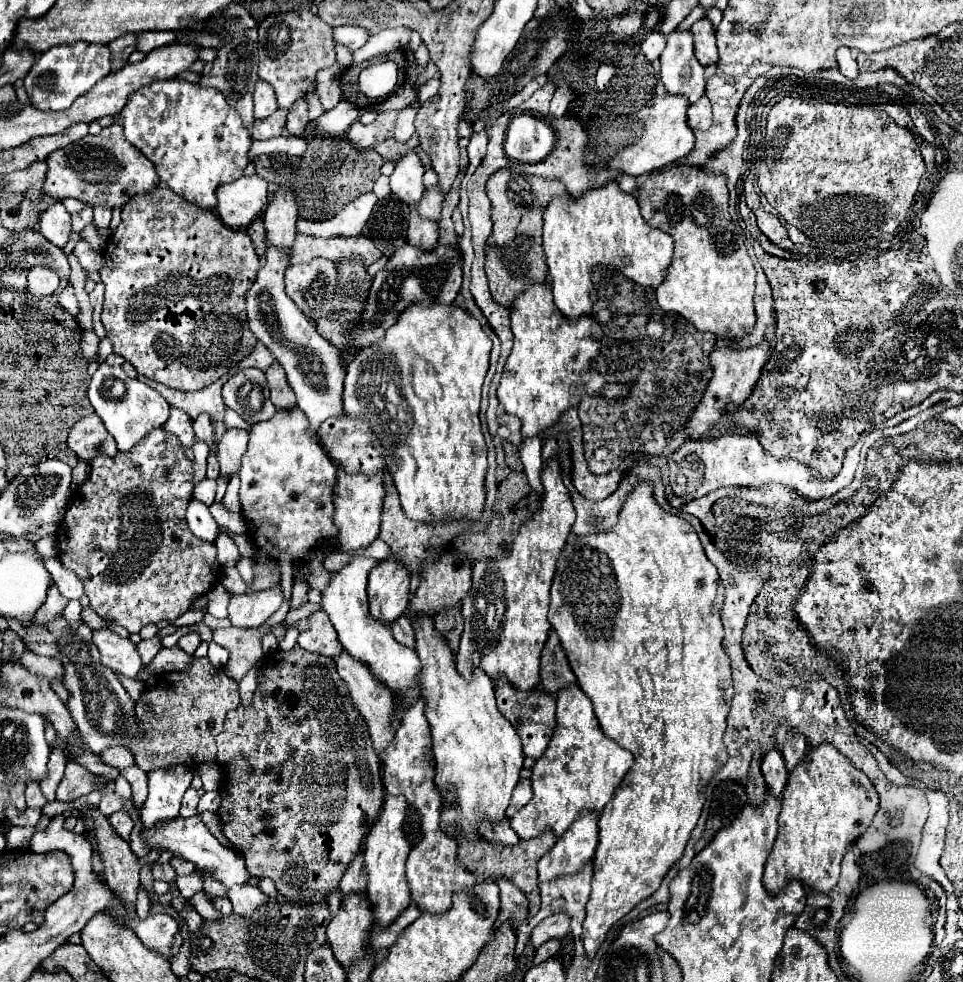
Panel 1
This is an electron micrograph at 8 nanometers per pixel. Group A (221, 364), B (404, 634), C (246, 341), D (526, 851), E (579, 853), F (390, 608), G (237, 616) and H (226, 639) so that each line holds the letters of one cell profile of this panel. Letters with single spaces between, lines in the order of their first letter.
A C
B
D
E
F
G
H

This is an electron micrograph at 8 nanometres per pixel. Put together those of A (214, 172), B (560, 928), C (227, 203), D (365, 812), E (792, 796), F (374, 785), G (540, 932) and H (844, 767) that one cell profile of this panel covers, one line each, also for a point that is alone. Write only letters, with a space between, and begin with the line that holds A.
A
B G
C
D F
E H

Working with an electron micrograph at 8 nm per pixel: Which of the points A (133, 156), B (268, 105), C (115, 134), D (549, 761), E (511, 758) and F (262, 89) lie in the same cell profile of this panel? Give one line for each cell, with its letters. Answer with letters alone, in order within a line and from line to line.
A C
B F
D
E

